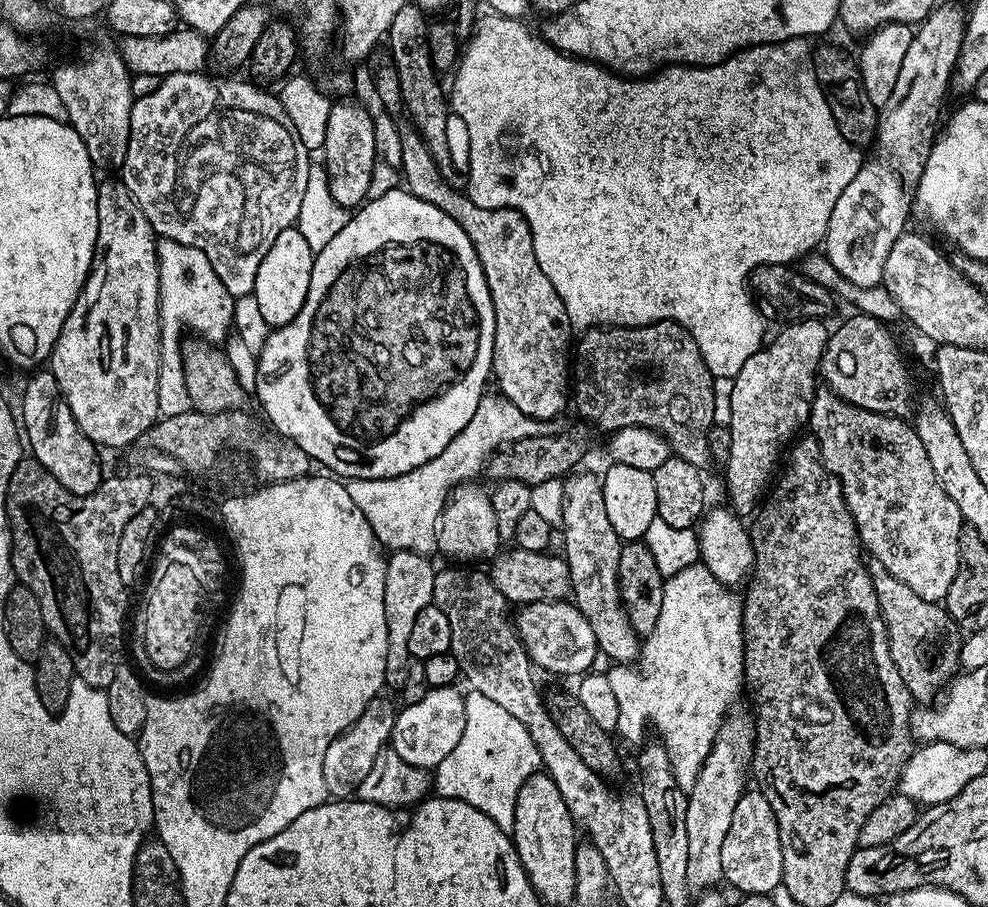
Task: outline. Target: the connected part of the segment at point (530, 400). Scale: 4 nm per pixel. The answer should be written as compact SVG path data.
M409 121L397 123L398 134L400 134L400 142L402 143L402 160L401 160L401 175L406 190L416 198L422 199L424 202L430 203L432 206L438 207L438 210L442 210L444 214L448 214L450 218L458 222L462 230L466 231L466 236L470 238L471 244L474 246L475 253L478 254L479 264L482 266L483 276L486 278L487 288L490 290L491 302L494 306L495 312L495 342L494 350L492 351L492 370L494 380L497 380L499 388L497 388L501 395L507 397L507 399L517 406L518 410L521 410L527 417L532 420L547 420L553 421L566 406L566 402L570 400L570 349L572 346L572 337L574 329L569 322L569 314L566 312L566 308L562 303L562 298L558 297L558 292L554 288L554 284L550 282L550 278L547 278L543 273L542 268L538 266L538 260L534 255L533 250L533 235L530 234L529 224L526 222L524 215L521 212L513 210L513 208L486 208L480 207L472 200L469 200L467 195L460 191L455 185L448 183L448 180L441 174L440 168L433 160L433 156L430 154L424 140L421 138L420 133L416 131L415 125Z

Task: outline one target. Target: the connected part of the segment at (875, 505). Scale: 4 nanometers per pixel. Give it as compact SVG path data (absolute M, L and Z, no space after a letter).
M820 390L812 400L810 432L820 443L820 458L824 462L824 467L828 469L831 476L837 476L840 480L844 491L844 501L854 518L856 532L860 535L860 543L866 549L867 555L871 559L882 562L882 566L886 566L886 570L890 570L890 574L894 574L894 578L898 578L898 582L906 582L906 586L910 586L910 590L914 590L914 594L918 594L918 598L926 598L926 602L931 604L943 602L950 590L950 582L954 582L954 574L958 574L958 566L960 565L958 534L960 529L965 527L965 523L958 506L954 506L954 498L950 498L950 494L946 494L946 490L942 490L942 486L934 474L934 466L930 466L930 458L926 458L926 446L922 446L922 438L918 438L915 427L907 419L889 416L882 412L862 410L858 406L838 398L833 392Z

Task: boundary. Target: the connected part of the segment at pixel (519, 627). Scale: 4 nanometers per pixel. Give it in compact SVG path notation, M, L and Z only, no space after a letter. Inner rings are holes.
M567 599L555 602L534 602L525 604L515 613L514 623L520 641L537 669L545 668L556 676L573 676L579 678L589 671L588 668L598 657L594 630L590 630L590 622L582 618L575 603Z

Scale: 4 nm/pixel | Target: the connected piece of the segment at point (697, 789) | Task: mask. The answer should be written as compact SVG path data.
M744 712L729 715L712 744L710 754L704 759L704 765L696 785L688 792L686 806L686 839L688 839L688 865L686 878L693 890L712 890L716 883L724 880L722 870L722 842L730 831L730 822L734 819L734 806L746 790L744 775L749 775L752 746L756 739L756 729L751 715Z

